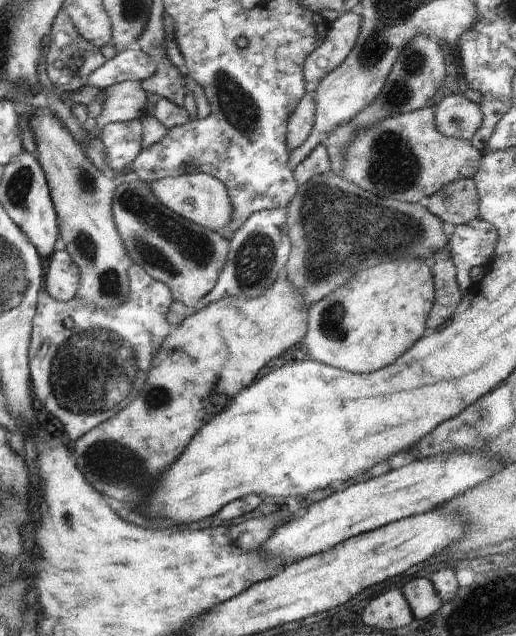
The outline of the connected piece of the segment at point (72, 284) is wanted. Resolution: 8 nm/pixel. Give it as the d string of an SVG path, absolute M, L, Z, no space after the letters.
M67 250L56 251L48 264L47 274L44 275L44 288L56 300L66 302L73 299L80 286L80 275Z

